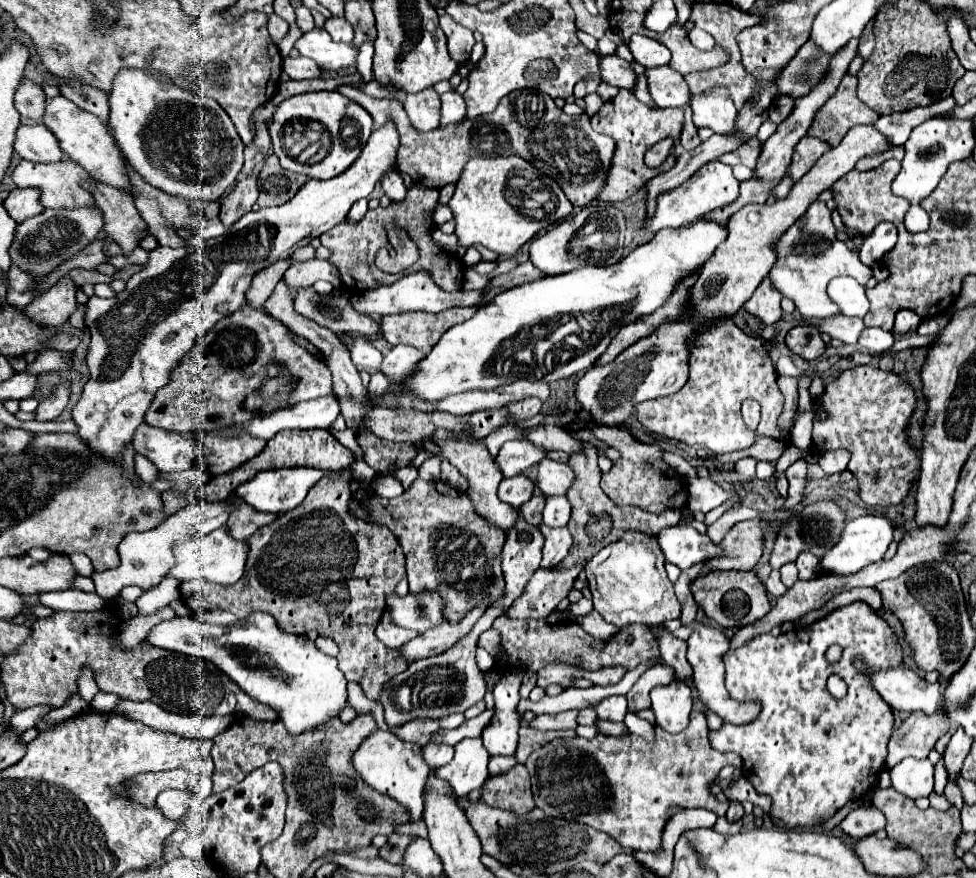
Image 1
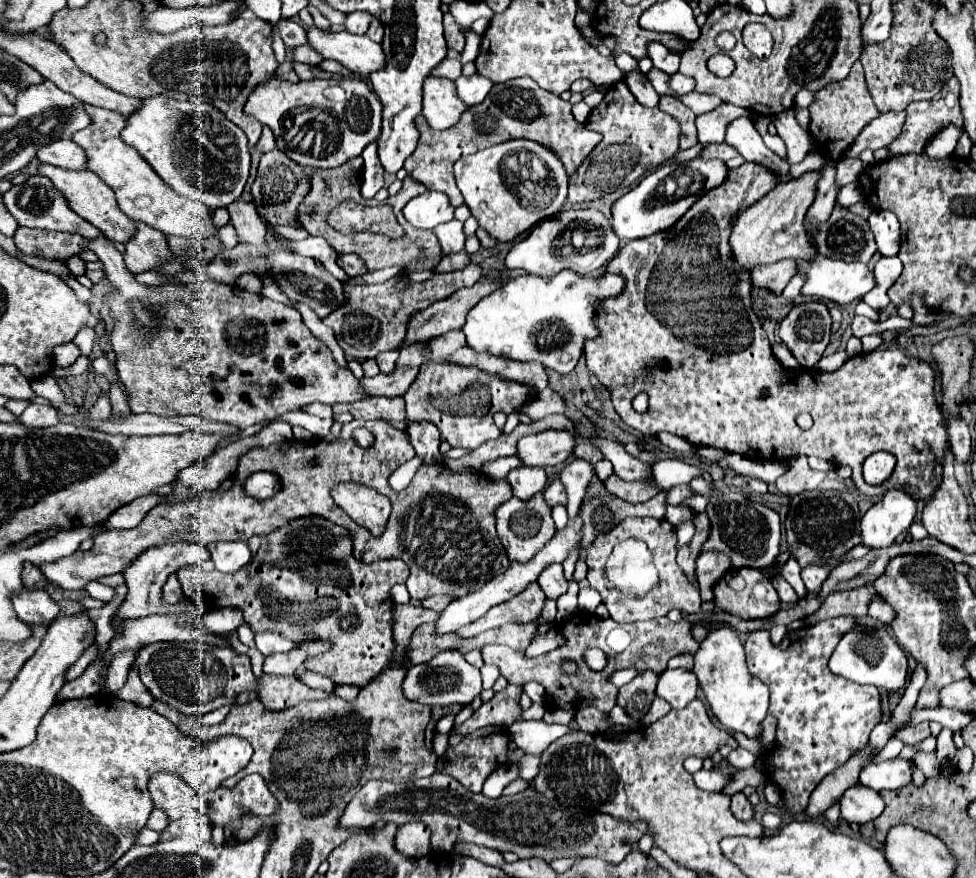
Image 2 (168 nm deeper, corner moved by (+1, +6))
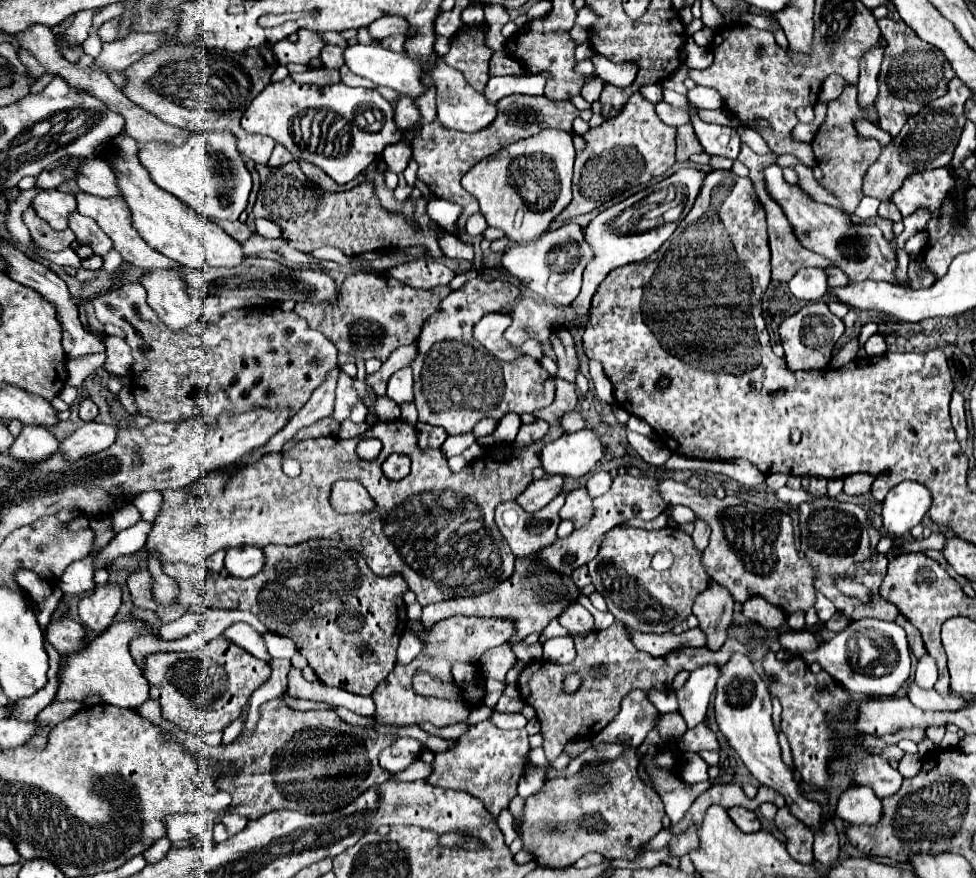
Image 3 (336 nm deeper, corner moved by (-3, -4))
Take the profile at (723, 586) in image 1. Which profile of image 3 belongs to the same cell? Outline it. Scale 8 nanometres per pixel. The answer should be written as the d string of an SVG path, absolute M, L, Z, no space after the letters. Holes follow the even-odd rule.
M751 597L751 601L743 603L743 615L749 619L755 619L759 625L767 629L775 629L785 623L783 611L779 611L779 607L767 603L761 597Z

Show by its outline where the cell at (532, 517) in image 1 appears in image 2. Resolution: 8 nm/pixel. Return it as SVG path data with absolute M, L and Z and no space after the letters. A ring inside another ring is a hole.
M553 481L553 483L543 491L543 499L545 499L545 503L547 503L549 507L559 505L559 503L565 503L567 497L565 497L565 489L563 489L563 485L561 485L559 481Z

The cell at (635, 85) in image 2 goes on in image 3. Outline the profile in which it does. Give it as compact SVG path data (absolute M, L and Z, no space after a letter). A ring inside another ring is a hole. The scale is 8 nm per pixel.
M665 101L657 103L655 107L657 107L657 113L659 113L659 119L661 119L663 123L667 123L667 125L679 127L679 125L685 125L685 123L691 121L691 117L689 117L687 111L679 109L679 107L673 107L673 105L665 103Z

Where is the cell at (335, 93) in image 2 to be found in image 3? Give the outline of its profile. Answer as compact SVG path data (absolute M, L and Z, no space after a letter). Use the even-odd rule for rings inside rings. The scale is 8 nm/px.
M289 77L279 83L269 83L247 107L241 119L247 133L273 137L279 145L287 147L295 159L315 163L337 183L353 181L361 171L383 153L387 145L397 143L403 133L395 123L393 105L375 89L347 87L345 83L315 87L299 85ZM375 113L375 121L359 125L359 115Z

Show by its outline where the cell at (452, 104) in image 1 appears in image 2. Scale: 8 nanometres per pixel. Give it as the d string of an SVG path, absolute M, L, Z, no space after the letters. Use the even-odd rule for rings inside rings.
M461 75L455 81L455 87L457 87L457 97L465 105L477 105L487 97L487 93L493 87L493 83L487 81L485 77L479 77L479 75L473 75L473 77L463 77Z

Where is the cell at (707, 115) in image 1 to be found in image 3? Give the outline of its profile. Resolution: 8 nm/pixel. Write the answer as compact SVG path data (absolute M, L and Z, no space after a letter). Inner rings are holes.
M779 165L767 167L763 171L767 179L767 189L771 191L773 199L783 207L789 223L795 229L797 239L803 243L803 247L829 257L841 271L847 273L851 281L887 281L893 285L901 285L895 279L895 269L897 269L897 253L895 245L891 245L883 233L873 227L873 225L855 225L851 223L849 215L843 215L841 211L817 203L811 195L807 195L803 189L797 185L789 185L783 179L783 171Z

